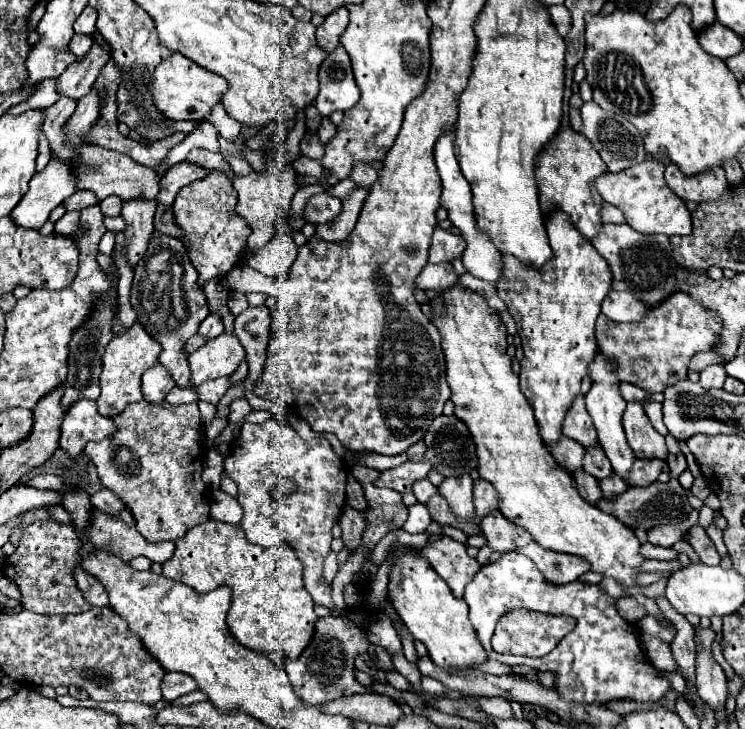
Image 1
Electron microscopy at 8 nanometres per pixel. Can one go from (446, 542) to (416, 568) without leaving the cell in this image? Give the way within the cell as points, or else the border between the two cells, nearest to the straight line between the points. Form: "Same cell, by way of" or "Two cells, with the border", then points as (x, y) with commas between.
Two cells, with the border (418, 553), (431, 564), (435, 573), (442, 577), (445, 583), (450, 584), (453, 595), (457, 599), (463, 600)

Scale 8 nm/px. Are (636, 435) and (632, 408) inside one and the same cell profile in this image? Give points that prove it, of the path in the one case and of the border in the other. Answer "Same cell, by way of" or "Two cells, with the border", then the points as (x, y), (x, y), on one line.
Same cell, by way of (637, 422)

